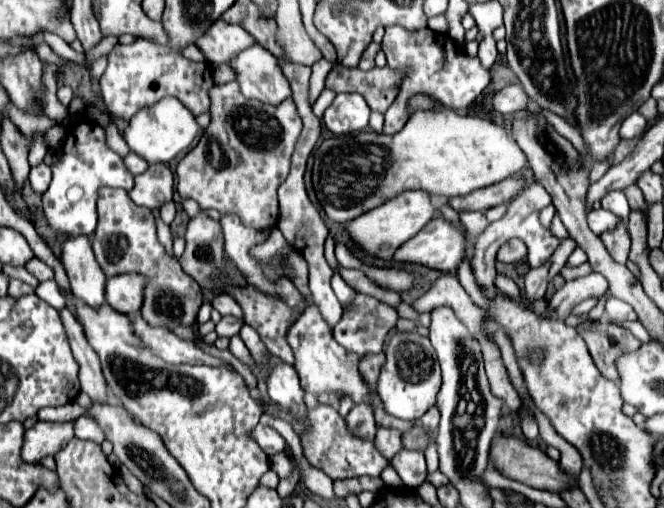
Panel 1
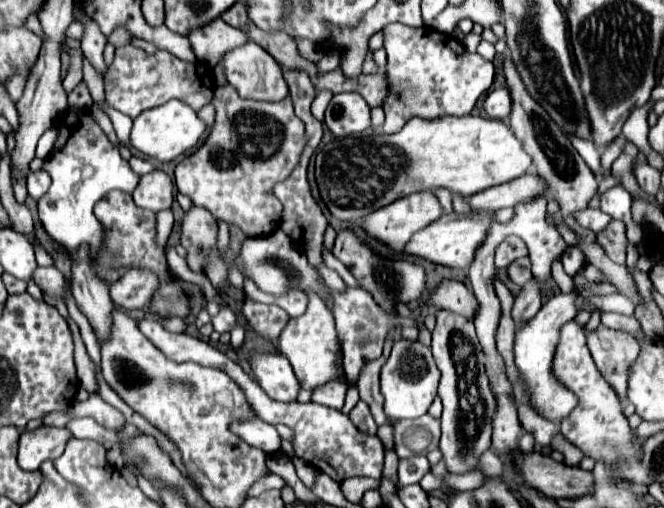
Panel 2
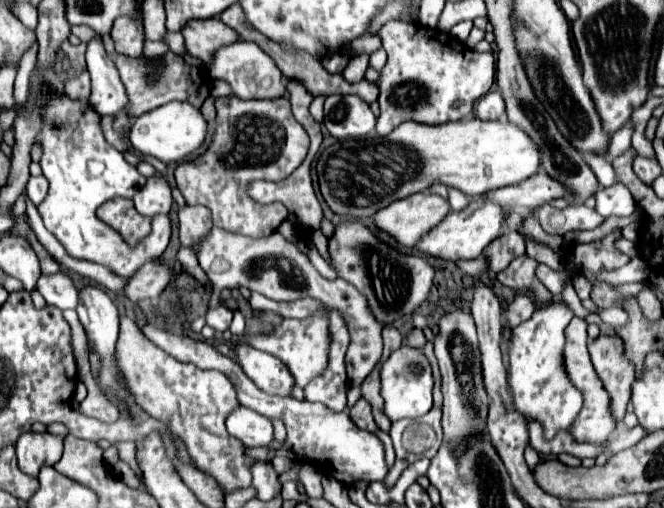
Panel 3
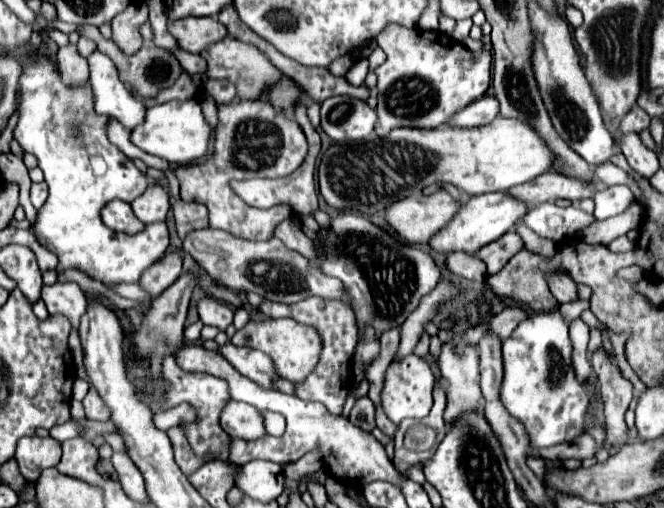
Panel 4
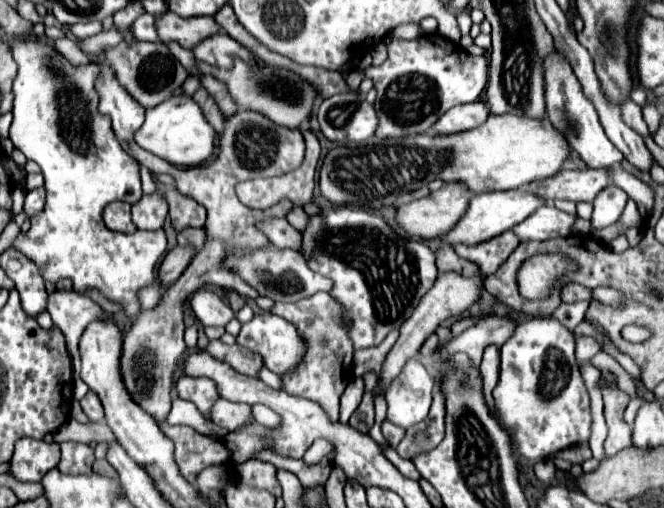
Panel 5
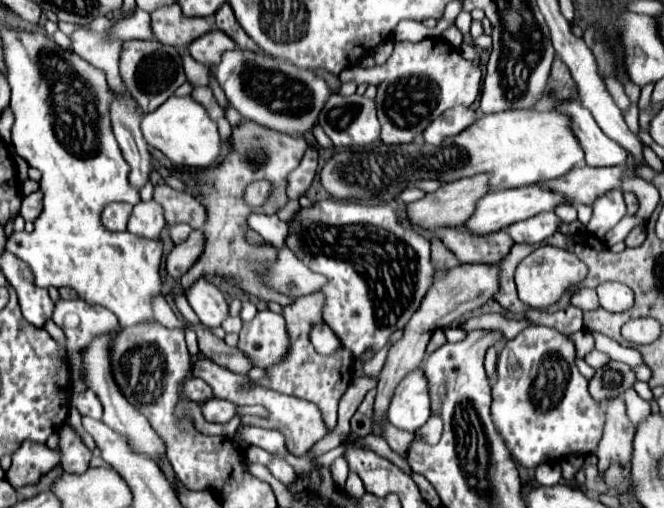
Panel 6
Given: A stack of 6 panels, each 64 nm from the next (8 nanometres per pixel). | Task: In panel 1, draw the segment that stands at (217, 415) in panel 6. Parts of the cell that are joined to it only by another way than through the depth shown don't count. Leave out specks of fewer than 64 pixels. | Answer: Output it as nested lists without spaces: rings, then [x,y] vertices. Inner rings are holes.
[[[258,424],[258,426],[254,428],[252,436],[256,438],[256,442],[260,444],[260,448],[262,448],[268,456],[274,456],[274,454],[282,452],[284,446],[286,446],[284,438],[282,438],[276,430],[272,430],[270,426],[262,426],[262,424]]]

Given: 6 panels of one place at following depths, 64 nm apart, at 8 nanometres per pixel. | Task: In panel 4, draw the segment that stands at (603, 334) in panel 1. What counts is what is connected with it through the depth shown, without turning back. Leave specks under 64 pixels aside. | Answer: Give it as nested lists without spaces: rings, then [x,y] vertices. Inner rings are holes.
[[[602,346],[592,354],[592,368],[598,376],[598,388],[604,400],[604,416],[608,426],[606,440],[608,444],[622,446],[626,436],[624,432],[628,430],[624,414],[634,398],[634,386],[628,378],[622,376],[614,358]]]

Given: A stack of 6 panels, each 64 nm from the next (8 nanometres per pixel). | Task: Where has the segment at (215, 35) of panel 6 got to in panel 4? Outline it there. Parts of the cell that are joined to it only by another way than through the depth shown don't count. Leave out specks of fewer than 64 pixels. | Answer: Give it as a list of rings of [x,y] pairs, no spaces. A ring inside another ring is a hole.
[[[224,38],[218,44],[212,44],[210,48],[206,48],[202,52],[202,56],[208,62],[208,74],[210,78],[228,78],[234,82],[236,86],[236,94],[242,100],[254,100],[258,96],[262,96],[262,88],[266,88],[266,84],[274,84],[274,80],[278,80],[278,76],[282,76],[278,72],[278,68],[274,68],[274,64],[270,64],[266,60],[266,56],[262,56],[262,52],[258,52],[258,48],[254,48],[252,44],[244,44],[240,40],[234,38]]]

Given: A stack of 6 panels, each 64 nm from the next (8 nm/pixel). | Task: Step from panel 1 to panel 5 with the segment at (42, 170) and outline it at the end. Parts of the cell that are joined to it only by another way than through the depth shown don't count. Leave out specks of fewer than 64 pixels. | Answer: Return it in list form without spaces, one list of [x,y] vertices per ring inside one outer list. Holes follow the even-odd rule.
[[[34,188],[26,194],[26,202],[24,202],[24,212],[26,216],[34,216],[36,212],[40,212],[44,208],[44,198],[46,198],[46,190],[42,188]]]

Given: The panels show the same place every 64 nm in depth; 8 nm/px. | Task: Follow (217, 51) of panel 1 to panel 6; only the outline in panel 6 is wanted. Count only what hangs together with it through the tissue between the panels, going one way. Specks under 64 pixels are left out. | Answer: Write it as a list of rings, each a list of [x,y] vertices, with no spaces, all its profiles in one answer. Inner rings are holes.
[[[176,4],[158,8],[150,16],[152,16],[154,38],[158,42],[174,46],[174,48],[186,48],[196,38],[200,38],[208,30],[212,30],[206,18],[186,17],[180,12],[180,6],[176,6]]]

